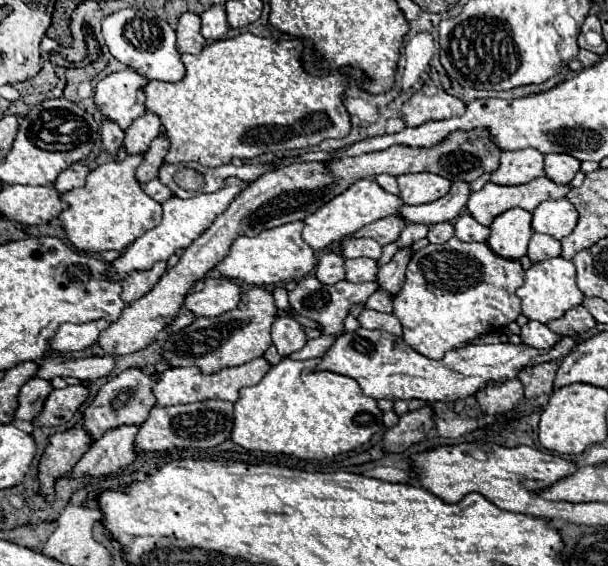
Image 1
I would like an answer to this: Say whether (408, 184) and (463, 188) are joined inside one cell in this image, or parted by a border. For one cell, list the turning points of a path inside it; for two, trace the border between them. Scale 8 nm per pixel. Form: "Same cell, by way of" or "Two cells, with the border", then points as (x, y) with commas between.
Two cells, with the border (404, 204), (417, 206), (437, 201), (437, 199), (444, 197), (449, 192), (449, 189), (451, 188), (452, 184)

